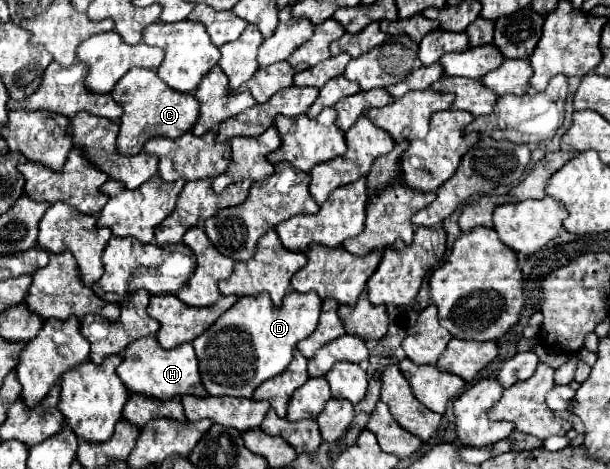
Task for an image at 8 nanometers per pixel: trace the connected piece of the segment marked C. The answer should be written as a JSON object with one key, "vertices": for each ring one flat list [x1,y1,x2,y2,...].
{"vertices":[[133,67,133,71,129,71,129,75,125,75,125,79,119,79,117,87,111,91,113,99,117,103,123,105,123,117,121,121,121,129,119,129,119,137,117,137,117,147,121,151,121,155,137,155,143,151,143,145,147,139,151,137,169,137,169,139,177,139,183,133,187,133,197,117,199,117,199,101,195,99,193,93,179,93,179,91,171,91,169,85,165,85,157,71,153,69,141,69,141,67]]}

